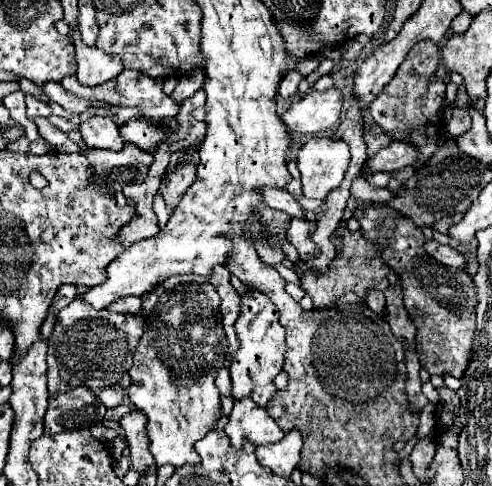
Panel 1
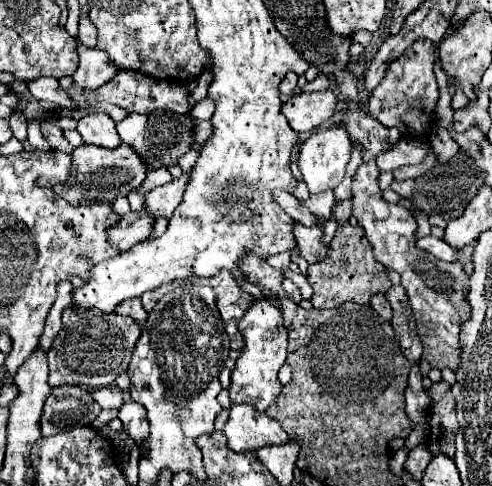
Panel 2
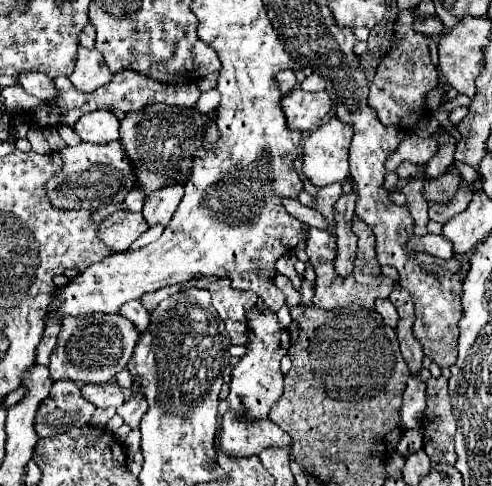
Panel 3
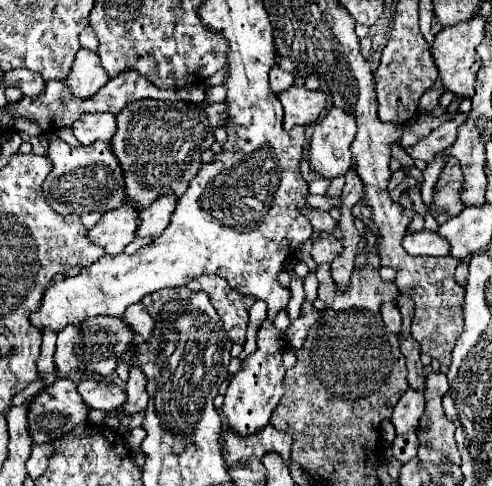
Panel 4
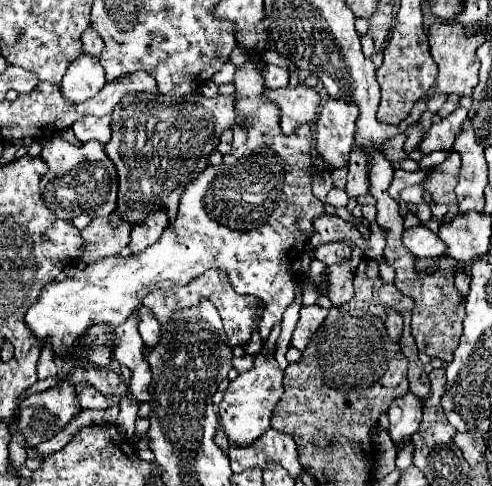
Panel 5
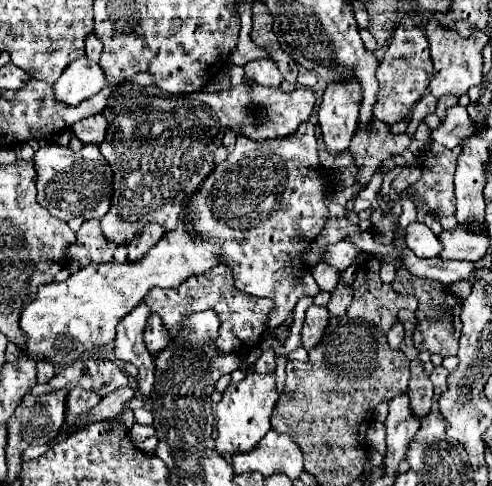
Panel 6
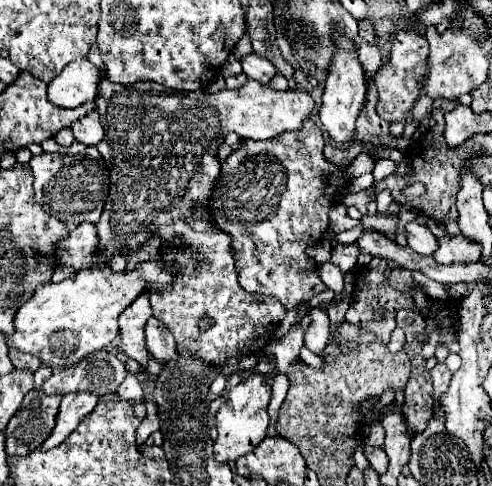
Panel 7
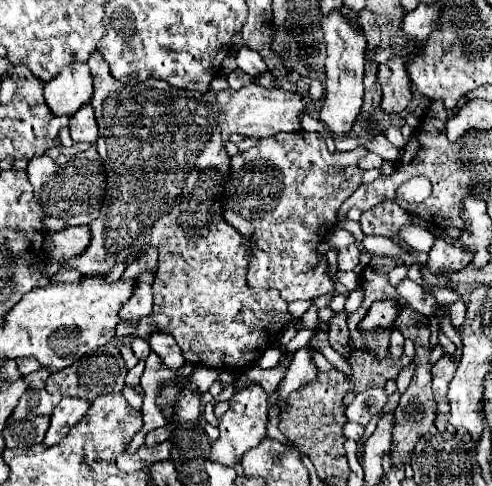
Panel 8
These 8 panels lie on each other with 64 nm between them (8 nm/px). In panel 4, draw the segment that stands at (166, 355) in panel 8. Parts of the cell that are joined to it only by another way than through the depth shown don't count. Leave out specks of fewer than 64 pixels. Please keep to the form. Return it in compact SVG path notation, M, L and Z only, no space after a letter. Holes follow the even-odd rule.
M132 304L126 312L124 312L124 320L132 326L132 330L136 334L142 336L142 340L148 340L148 336L152 336L152 328L154 328L154 318L148 314L148 310L144 308L144 304Z

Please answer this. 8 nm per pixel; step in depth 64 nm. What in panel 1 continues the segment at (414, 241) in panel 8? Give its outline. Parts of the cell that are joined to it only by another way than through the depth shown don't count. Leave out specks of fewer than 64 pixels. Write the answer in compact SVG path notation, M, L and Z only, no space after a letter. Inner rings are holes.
M432 238L424 242L424 250L426 250L432 258L436 258L438 262L442 262L442 264L446 264L446 266L454 266L454 268L464 268L464 266L466 266L466 260L464 260L464 256L462 256L458 250L454 250L452 246L438 244L438 242L432 240Z

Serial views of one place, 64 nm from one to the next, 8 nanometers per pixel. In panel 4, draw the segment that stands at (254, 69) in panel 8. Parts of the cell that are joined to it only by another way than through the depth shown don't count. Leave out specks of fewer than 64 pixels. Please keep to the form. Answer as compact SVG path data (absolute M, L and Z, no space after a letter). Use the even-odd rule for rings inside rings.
M278 66L270 72L270 88L272 88L272 92L282 92L284 88L290 88L294 84L294 76L290 74L290 72L284 72L284 70L280 70Z

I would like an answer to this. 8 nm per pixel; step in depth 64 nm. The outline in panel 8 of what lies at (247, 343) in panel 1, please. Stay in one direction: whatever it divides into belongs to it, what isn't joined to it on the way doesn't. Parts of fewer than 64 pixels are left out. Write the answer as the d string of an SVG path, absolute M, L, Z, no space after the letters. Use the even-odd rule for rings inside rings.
M250 384L248 388L236 392L230 398L230 408L218 418L218 430L220 436L212 444L210 460L222 462L224 466L236 466L240 464L244 452L256 448L266 438L266 422L268 422L268 396L258 384Z

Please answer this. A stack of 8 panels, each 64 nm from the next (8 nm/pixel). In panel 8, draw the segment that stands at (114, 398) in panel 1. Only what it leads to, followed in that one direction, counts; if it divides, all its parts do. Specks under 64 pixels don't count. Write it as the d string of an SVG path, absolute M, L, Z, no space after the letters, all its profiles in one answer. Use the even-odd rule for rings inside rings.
M62 398L52 412L52 420L50 420L50 428L46 432L44 444L50 444L50 446L58 444L68 434L68 430L80 420L80 416L86 414L88 408L90 408L88 400Z

